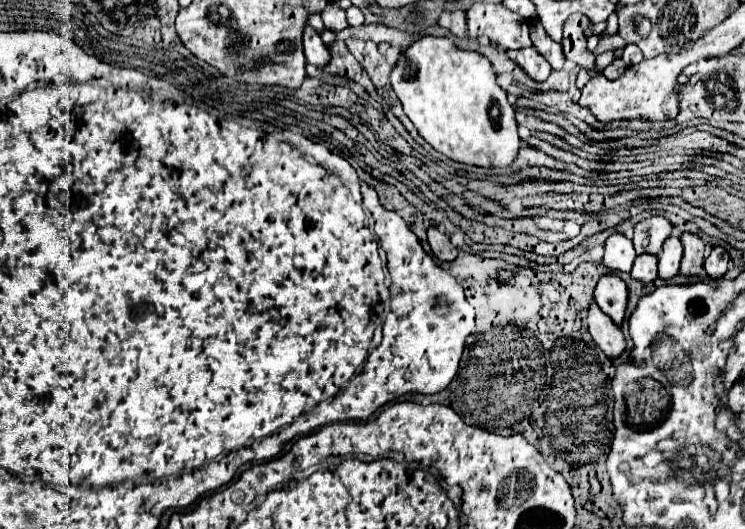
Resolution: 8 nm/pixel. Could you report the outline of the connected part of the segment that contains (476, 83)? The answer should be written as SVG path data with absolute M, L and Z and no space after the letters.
M423 37L421 41L405 49L403 57L391 73L391 85L395 95L403 103L405 115L411 119L419 135L445 157L465 165L499 169L509 167L517 159L521 137L517 135L515 111L507 101L507 93L497 85L495 71L489 59L485 59L483 55L473 51L461 51L445 37Z

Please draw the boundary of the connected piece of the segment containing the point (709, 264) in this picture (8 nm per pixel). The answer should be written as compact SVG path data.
M713 247L711 255L705 259L705 273L711 279L721 279L729 269L729 255L723 247Z

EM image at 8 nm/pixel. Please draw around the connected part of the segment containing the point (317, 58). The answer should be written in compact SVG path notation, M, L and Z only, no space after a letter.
M305 27L303 45L305 45L305 57L307 57L307 63L311 63L311 65L323 69L323 67L331 61L329 49L323 45L319 33L317 33L313 27Z

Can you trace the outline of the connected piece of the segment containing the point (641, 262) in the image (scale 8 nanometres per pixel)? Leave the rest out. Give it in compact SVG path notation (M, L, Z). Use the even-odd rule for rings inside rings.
M643 253L635 259L635 265L631 269L631 277L635 281L641 281L641 283L651 283L657 279L657 257L649 255L649 253Z

